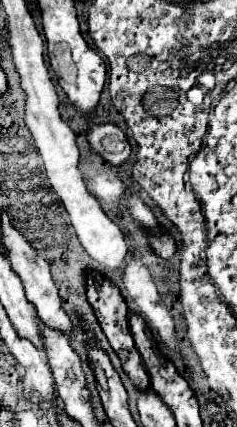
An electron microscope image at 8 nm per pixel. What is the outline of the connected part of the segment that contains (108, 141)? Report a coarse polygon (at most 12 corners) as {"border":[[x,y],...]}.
{"border":[[94,124],[88,142],[106,162],[118,166],[130,158],[124,130]]}

